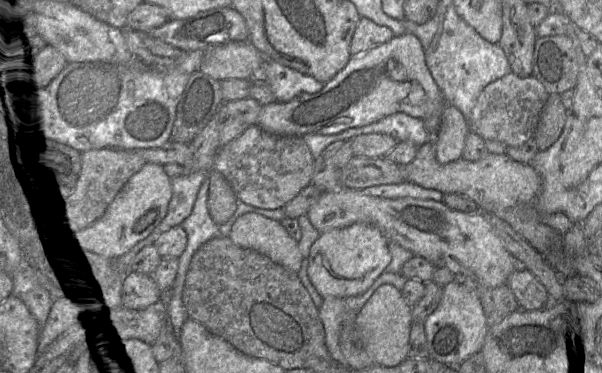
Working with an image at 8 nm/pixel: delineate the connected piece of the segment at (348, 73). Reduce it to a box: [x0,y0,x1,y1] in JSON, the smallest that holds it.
[256,33,446,137]

